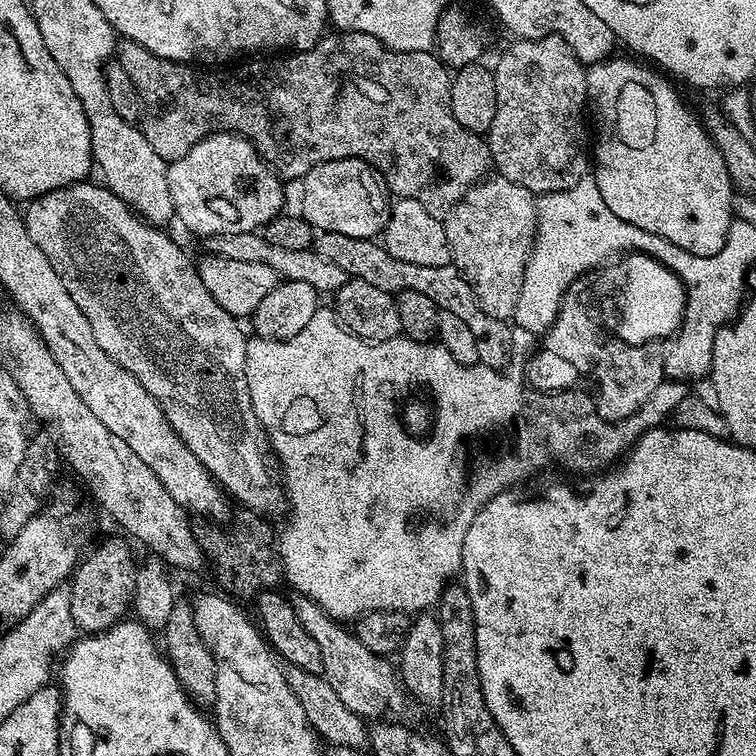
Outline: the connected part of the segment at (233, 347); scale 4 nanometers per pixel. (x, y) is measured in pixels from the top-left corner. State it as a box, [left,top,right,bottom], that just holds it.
[22,183,286,512]

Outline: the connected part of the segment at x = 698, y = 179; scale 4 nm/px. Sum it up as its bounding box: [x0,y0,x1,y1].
[587,54,734,256]

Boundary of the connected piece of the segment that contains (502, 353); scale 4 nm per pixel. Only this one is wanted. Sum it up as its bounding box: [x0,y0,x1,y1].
[314,232,513,368]

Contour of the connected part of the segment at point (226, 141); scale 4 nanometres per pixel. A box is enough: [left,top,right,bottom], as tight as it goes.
[168,132,284,238]

